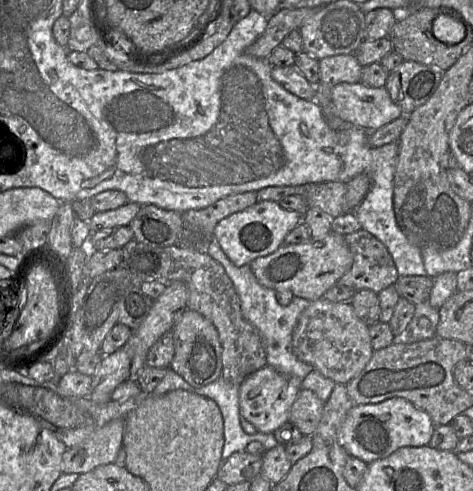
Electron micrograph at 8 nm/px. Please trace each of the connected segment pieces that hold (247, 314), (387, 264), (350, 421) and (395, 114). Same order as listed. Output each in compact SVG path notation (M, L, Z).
M215 237L211 239L207 254L224 267L240 298L243 317L255 326L262 335L265 343L267 365L284 375L299 379L300 384L302 384L303 379L314 368L299 360L294 354L292 350L292 333L300 315L310 305L311 301L294 296L289 305L280 305L276 299L276 291L262 286L257 281L250 265L242 267L234 265L225 255Z
M364 229L344 235L352 255L351 268L336 285L345 285L355 291L369 289L379 293L394 285L399 274L385 245Z
M395 397L380 403L354 405L338 430L338 442L350 456L369 464L401 447L429 445L434 426L427 412L404 398Z
M362 82L339 83L332 89L336 115L356 127L374 131L402 116L384 87L374 88Z

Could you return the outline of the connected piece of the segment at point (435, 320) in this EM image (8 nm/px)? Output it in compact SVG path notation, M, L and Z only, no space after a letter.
M427 301L415 305L415 313L406 329L393 338L394 344L413 343L433 338L439 323L439 309Z

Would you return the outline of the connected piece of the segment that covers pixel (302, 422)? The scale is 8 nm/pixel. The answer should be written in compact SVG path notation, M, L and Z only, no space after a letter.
M301 389L291 407L289 421L304 436L312 437L322 418L324 406L325 403L312 390Z

